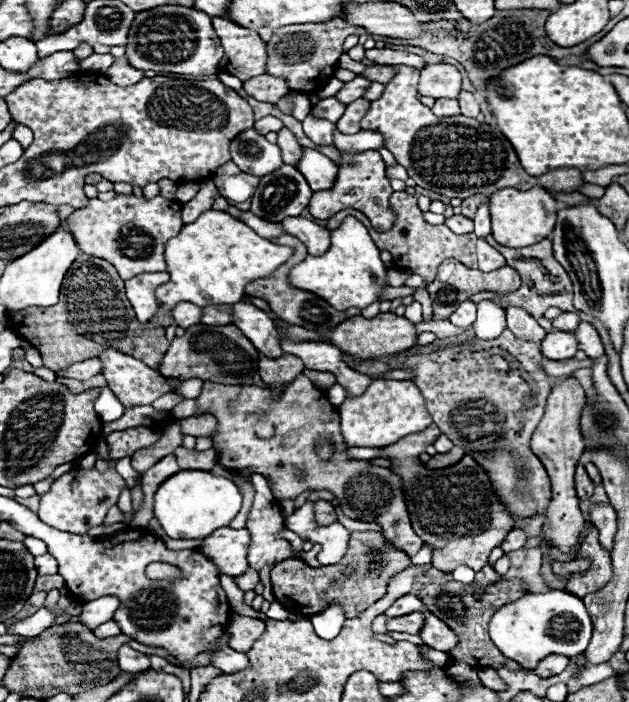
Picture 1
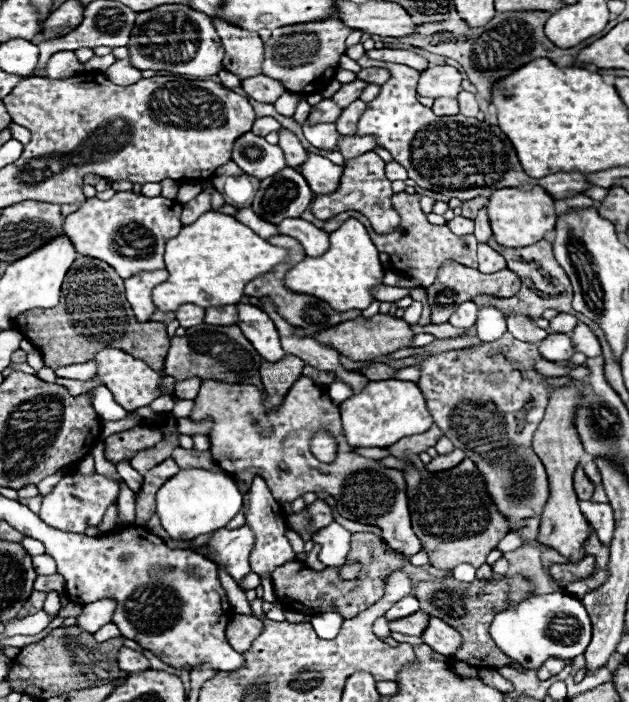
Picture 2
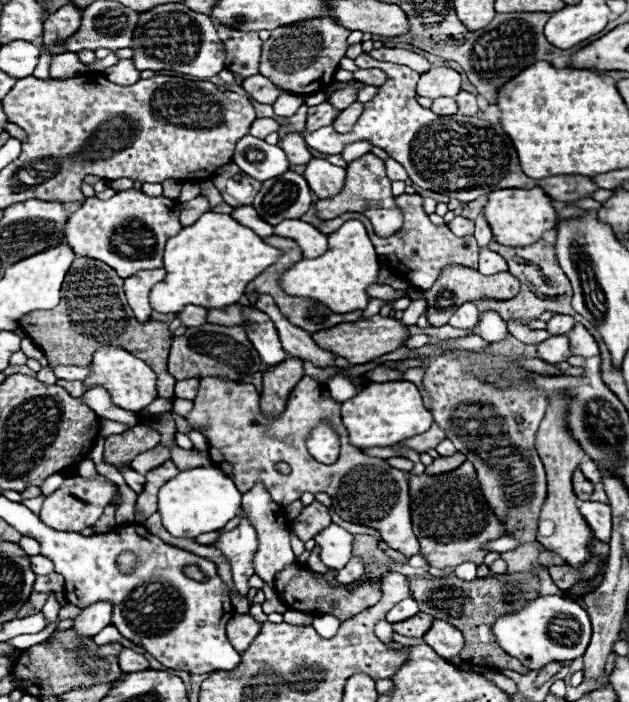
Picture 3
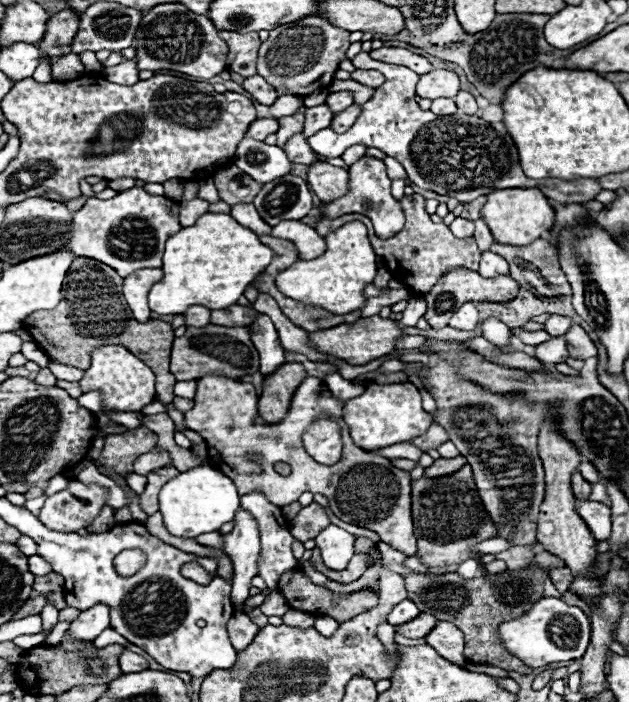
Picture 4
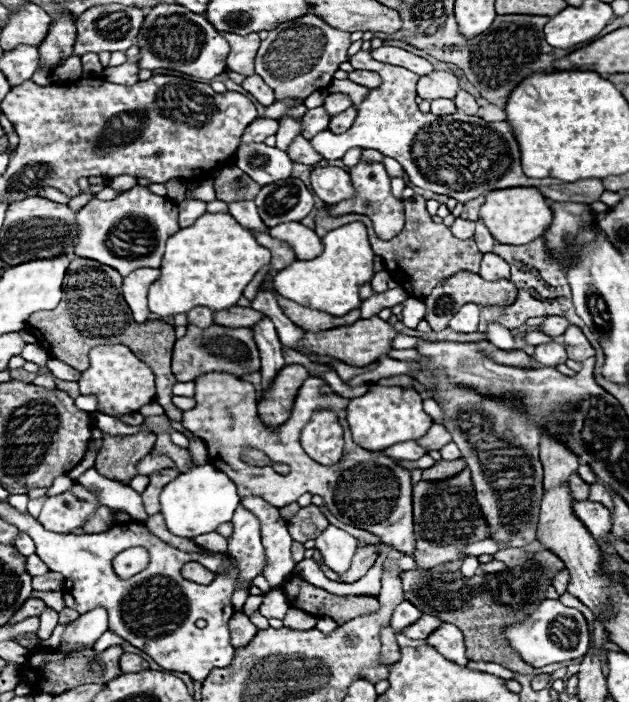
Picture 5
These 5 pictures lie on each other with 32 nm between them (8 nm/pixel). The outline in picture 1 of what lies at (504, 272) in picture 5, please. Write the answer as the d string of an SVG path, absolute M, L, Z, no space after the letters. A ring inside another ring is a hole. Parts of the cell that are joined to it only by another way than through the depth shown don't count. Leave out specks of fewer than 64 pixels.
M478 240L476 250L478 250L478 264L480 264L482 272L492 272L492 270L500 268L502 264L506 264L504 256L500 252L496 252L486 240Z

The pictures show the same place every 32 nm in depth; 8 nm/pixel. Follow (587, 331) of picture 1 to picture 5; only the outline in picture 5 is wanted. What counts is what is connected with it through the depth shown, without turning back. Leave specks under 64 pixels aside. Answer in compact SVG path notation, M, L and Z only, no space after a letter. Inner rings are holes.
M570 326L564 336L562 336L562 342L566 346L566 352L568 352L568 358L576 360L576 362L584 362L586 358L594 356L596 350L592 348L592 344L588 342L588 338L584 336L584 332L578 328L578 326Z

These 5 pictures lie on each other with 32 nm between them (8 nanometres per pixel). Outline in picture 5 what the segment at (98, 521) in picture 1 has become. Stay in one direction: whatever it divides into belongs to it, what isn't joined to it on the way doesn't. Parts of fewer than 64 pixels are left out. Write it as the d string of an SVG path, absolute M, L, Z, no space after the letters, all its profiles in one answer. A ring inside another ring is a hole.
M74 482L74 488L60 496L50 496L44 502L44 508L38 516L40 524L52 532L68 534L72 530L78 530L84 526L84 522L100 508L98 494L92 490L86 490L78 482Z

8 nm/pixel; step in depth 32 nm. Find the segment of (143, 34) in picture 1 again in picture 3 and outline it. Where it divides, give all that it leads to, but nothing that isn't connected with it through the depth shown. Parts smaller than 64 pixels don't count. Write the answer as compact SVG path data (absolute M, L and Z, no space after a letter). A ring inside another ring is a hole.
M162 4L140 14L136 32L132 34L132 62L140 70L172 70L180 74L190 74L196 78L212 78L224 70L224 44L216 34L216 26L210 16L192 12L186 4Z

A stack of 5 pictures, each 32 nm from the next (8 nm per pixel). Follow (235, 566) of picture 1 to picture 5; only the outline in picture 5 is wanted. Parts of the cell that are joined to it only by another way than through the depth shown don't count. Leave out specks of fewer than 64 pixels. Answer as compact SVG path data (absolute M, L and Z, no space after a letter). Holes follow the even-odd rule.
M238 506L236 512L234 512L234 532L232 536L228 538L228 550L226 554L232 556L236 560L236 568L238 568L238 588L236 592L232 594L232 600L246 600L248 598L248 588L244 588L242 584L244 582L250 582L254 576L258 576L264 568L264 548L260 544L260 522L258 518L248 512L244 506Z

